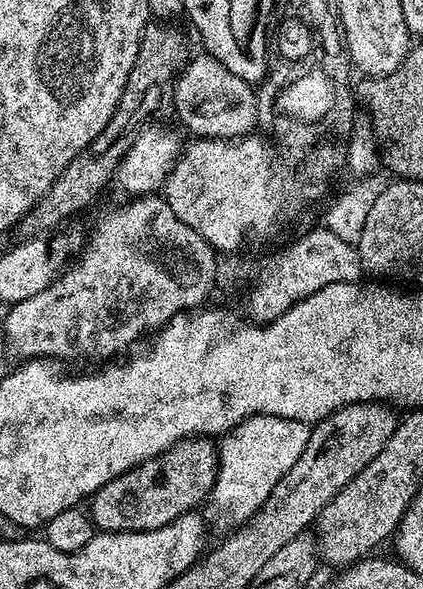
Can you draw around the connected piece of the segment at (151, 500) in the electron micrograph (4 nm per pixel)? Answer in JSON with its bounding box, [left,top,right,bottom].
[89,436,219,532]

